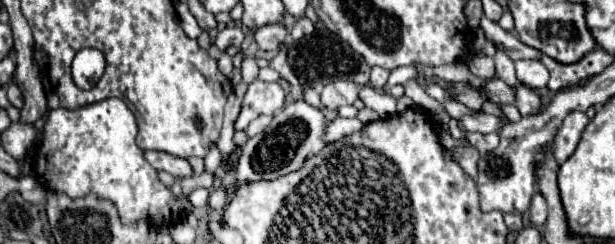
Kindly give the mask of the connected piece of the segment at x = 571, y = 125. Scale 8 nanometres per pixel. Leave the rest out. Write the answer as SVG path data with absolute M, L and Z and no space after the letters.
M572 110L564 118L564 122L558 128L556 138L554 138L554 156L556 156L558 164L566 162L572 156L572 152L576 150L576 144L580 140L580 134L588 122L590 122L588 116L584 112L578 112L578 110Z

